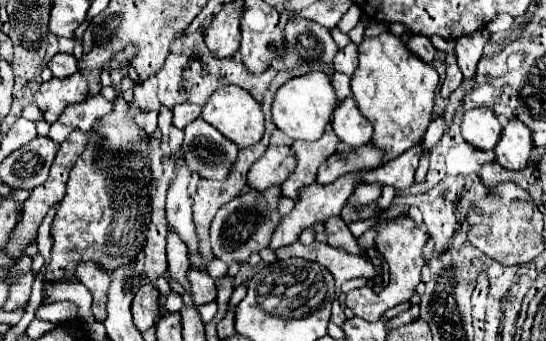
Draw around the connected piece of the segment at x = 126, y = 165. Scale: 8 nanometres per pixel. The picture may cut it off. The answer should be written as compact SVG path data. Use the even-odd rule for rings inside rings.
M127 44L127 48L117 52L109 62L107 70L117 90L117 100L113 102L113 110L93 124L87 148L69 174L67 194L59 202L51 224L53 248L43 282L79 282L77 266L87 260L111 274L119 266L133 262L145 244L145 230L151 224L149 140L143 138L145 130L129 116L129 102L121 96L121 80L129 76L127 68L135 54L137 46ZM97 144L101 152L97 152Z

